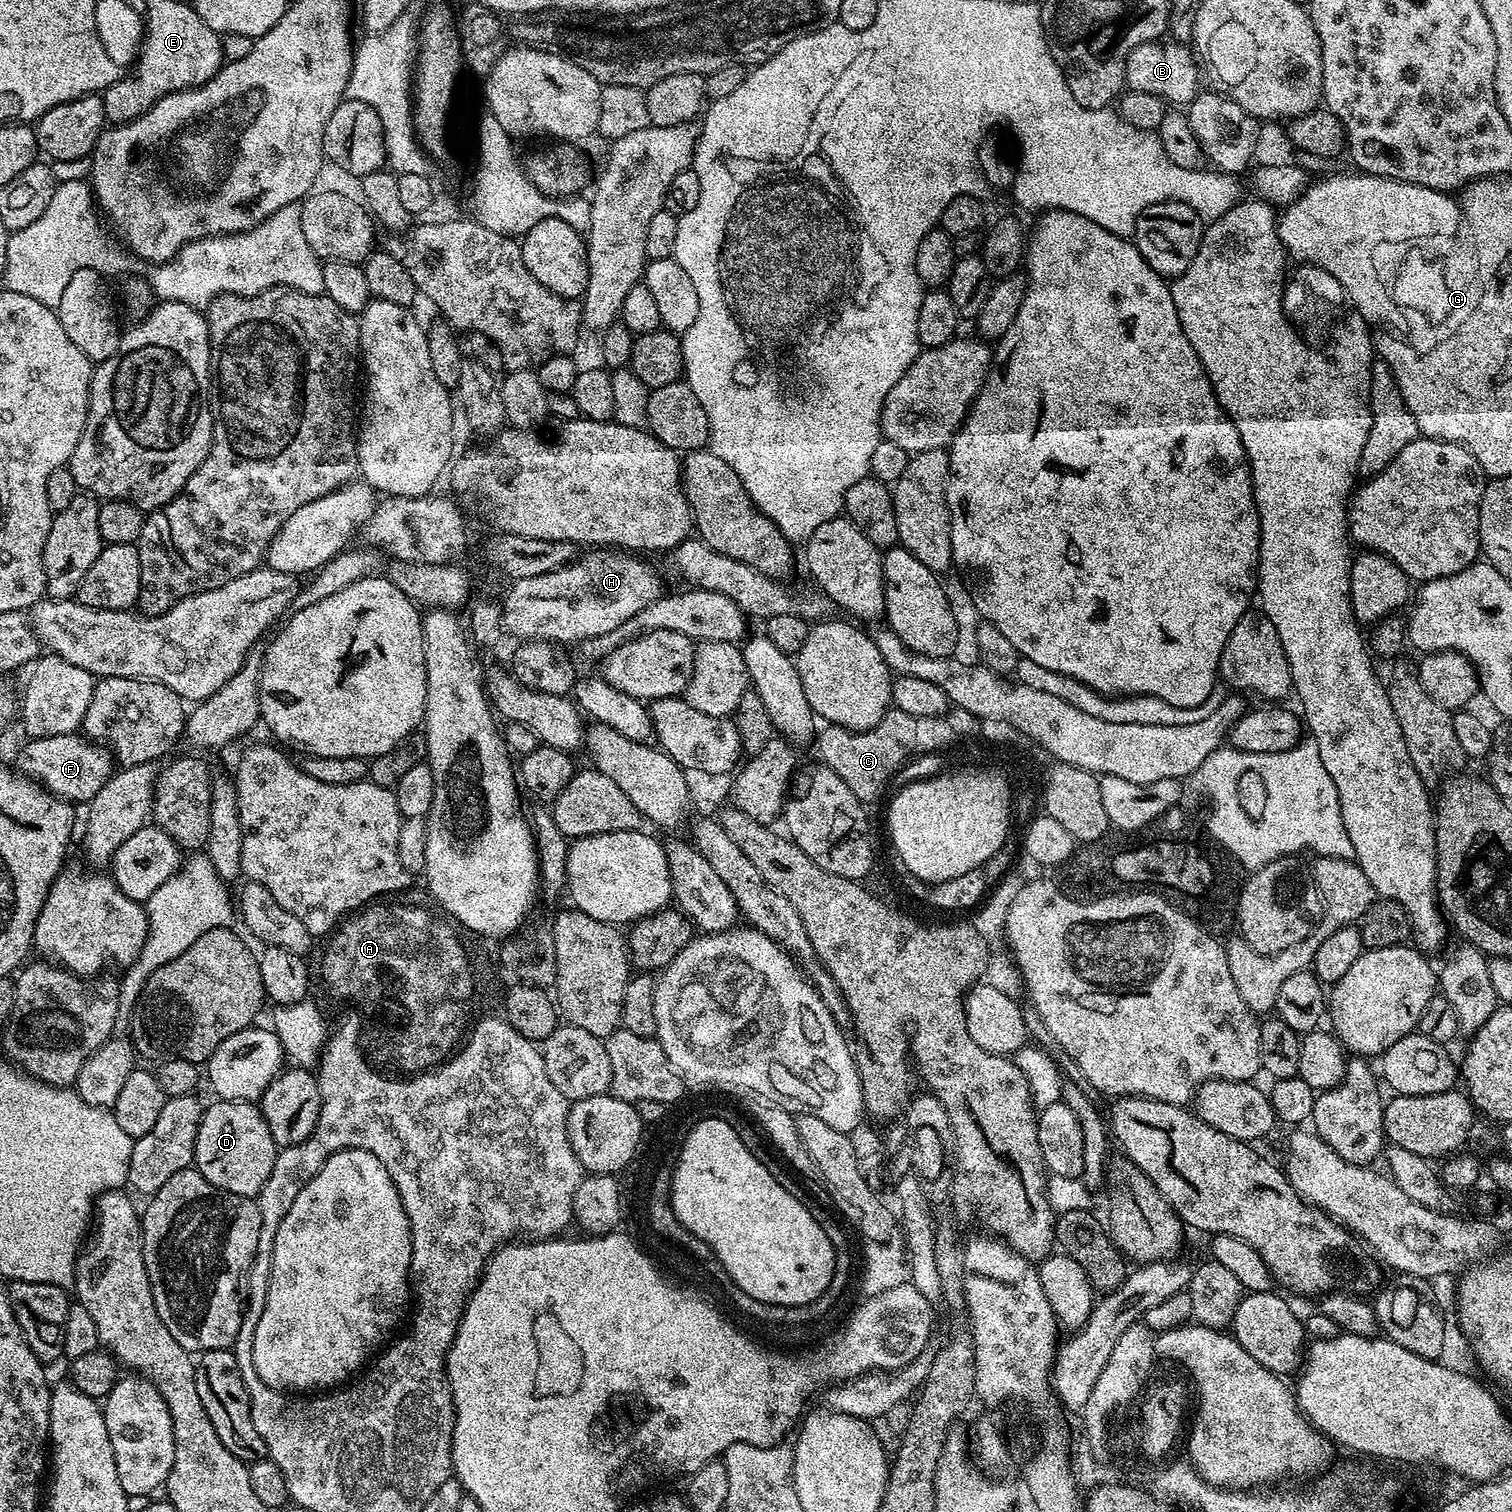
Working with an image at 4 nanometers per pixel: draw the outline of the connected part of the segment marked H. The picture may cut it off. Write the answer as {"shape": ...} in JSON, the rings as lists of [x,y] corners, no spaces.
{"shape":[[[588,550],[579,558],[564,564],[558,570],[548,574],[538,574],[534,578],[522,578],[511,585],[508,597],[502,600],[502,624],[514,635],[525,640],[551,640],[561,646],[571,645],[571,640],[583,642],[610,634],[610,630],[618,630],[622,622],[634,618],[650,602],[654,602],[662,594],[660,576],[636,554],[625,554],[620,550]]]}

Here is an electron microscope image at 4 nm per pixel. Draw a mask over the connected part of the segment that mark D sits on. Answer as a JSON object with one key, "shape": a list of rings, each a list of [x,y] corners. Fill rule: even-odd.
{"shape":[[[217,1099],[203,1109],[196,1145],[194,1146],[194,1167],[206,1178],[206,1182],[223,1192],[239,1196],[259,1197],[270,1170],[274,1170],[278,1147],[271,1136],[270,1126],[261,1109],[246,1100]]]}

